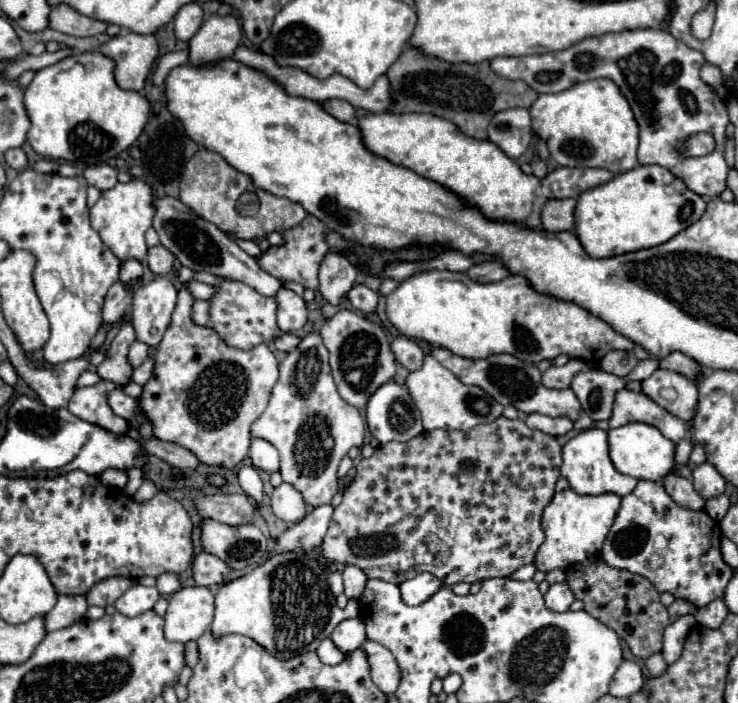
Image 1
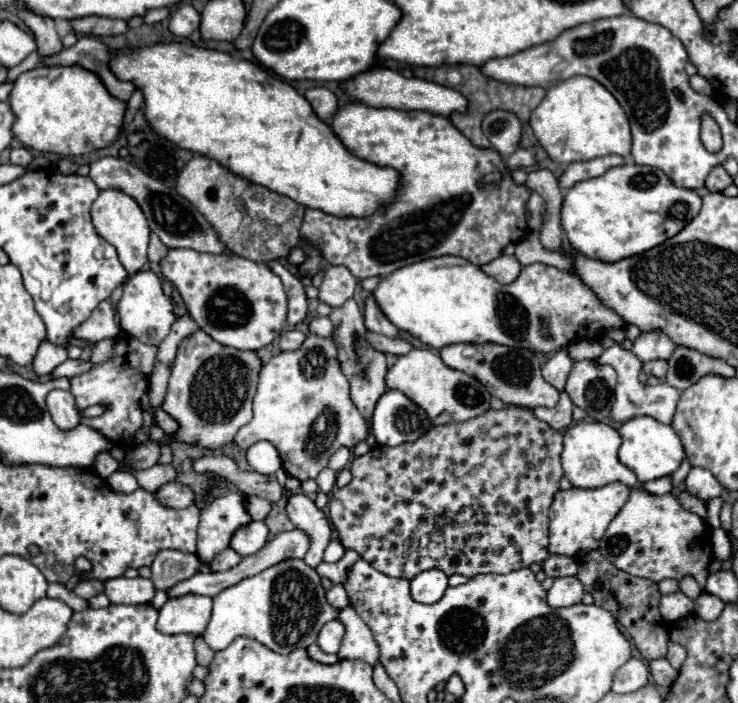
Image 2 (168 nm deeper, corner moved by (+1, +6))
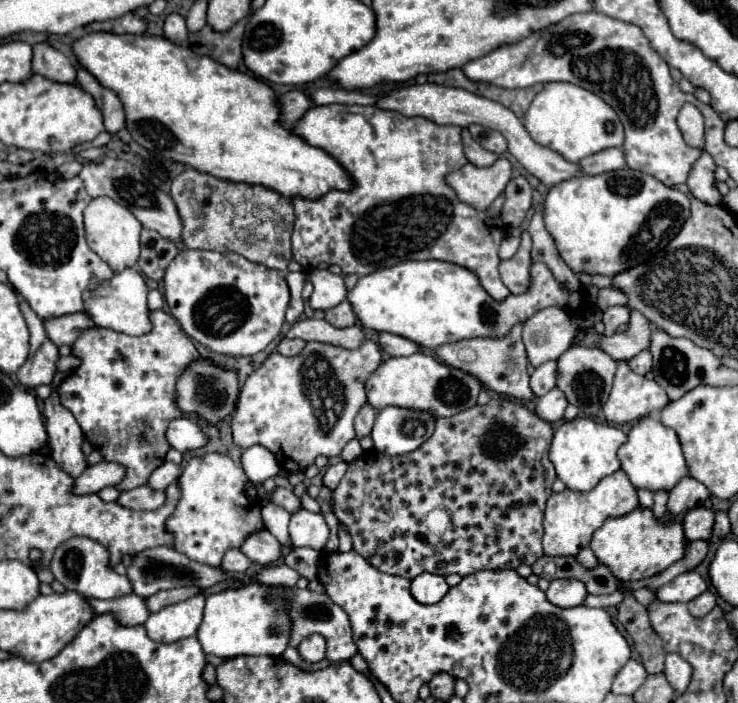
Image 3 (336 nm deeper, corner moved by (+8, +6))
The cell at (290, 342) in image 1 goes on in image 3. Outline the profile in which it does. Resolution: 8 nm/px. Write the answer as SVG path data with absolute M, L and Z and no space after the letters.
M282 338L276 346L276 352L284 354L284 356L296 356L304 348L304 344L306 342L300 338Z

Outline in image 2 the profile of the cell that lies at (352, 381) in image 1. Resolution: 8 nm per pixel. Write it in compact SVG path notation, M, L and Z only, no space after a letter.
M351 298L347 300L343 306L333 308L329 314L333 326L335 326L335 344L339 348L339 362L341 362L341 370L343 374L349 378L351 384L351 400L353 404L359 408L361 416L369 422L371 420L371 412L375 410L375 404L379 400L379 396L383 396L383 392L387 392L385 386L385 374L387 374L387 360L383 352L375 352L367 340L365 340L365 324L363 324L363 314L357 306L357 302Z

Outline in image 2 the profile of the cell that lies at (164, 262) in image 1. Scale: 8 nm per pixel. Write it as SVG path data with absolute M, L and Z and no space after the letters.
M169 250L169 254L161 262L161 272L179 290L181 300L185 302L187 312L197 322L197 326L223 346L255 352L255 350L271 344L285 328L287 294L285 294L285 288L283 288L279 276L273 274L267 264L251 262L251 260L235 256L235 254L207 254L207 252L195 252L195 250Z

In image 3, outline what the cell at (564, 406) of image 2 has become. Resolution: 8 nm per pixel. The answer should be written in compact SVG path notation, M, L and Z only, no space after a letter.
M552 388L548 394L536 398L536 416L540 416L546 422L558 422L564 418L568 402L564 398L564 392L558 388Z

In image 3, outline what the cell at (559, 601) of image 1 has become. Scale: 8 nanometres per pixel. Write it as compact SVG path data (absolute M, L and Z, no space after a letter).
M552 580L546 590L546 598L560 608L580 606L586 594L588 592L580 580Z

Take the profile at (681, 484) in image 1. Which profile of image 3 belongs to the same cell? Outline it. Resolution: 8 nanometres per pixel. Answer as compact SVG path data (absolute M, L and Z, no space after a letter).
M692 508L684 514L684 534L686 540L708 540L712 534L714 512L708 508Z

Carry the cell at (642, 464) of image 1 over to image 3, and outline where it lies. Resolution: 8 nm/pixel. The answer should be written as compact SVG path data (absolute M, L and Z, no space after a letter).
M650 416L638 420L630 428L628 440L618 450L618 458L620 458L622 470L628 474L632 484L636 488L646 488L652 492L670 490L680 482L680 478L684 478L688 474L688 466L684 462L676 432L672 428L666 428L662 422L658 422Z

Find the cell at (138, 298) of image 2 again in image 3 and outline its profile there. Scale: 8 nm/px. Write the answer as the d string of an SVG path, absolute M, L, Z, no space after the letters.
M126 268L124 272L116 272L108 286L100 286L98 290L84 294L84 308L92 314L92 320L100 328L110 328L124 334L146 334L152 330L150 310L148 310L148 286L140 272Z

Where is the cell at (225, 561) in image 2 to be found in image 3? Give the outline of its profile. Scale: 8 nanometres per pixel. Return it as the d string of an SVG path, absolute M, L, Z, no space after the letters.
M228 550L220 564L220 568L226 572L244 572L248 566L250 566L250 560L240 550Z

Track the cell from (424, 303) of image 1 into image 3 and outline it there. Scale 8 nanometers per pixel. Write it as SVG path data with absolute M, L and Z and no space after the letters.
M408 260L408 262L400 262L396 266L390 268L382 268L376 270L368 276L362 276L358 280L358 284L348 292L348 300L356 312L356 316L360 318L362 326L372 328L376 332L392 332L398 336L404 336L412 342L416 342L422 348L438 348L442 344L450 344L450 342L460 342L460 340L468 340L468 338L504 338L510 334L510 330L520 324L526 322L530 316L534 316L538 310L550 308L550 306L558 306L564 310L564 304L576 304L572 310L580 310L586 306L586 300L582 300L582 292L580 290L568 290L564 288L554 274L550 272L550 268L546 264L534 262L530 266L530 286L524 294L508 294L504 300L494 300L480 284L480 278L458 264L452 262L442 262L442 260Z

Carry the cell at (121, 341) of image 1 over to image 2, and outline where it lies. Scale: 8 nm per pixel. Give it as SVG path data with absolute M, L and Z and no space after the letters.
M67 360L67 362L63 362L63 364L59 364L55 370L53 370L53 378L73 378L73 376L77 376L77 374L83 374L83 372L87 372L89 368L91 368L93 364L85 364L85 362L81 362L81 360Z

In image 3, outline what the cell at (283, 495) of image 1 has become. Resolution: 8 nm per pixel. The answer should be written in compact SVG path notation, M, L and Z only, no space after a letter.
M300 508L290 518L290 540L292 546L308 546L314 550L324 550L328 540L328 526L320 512L308 512Z

